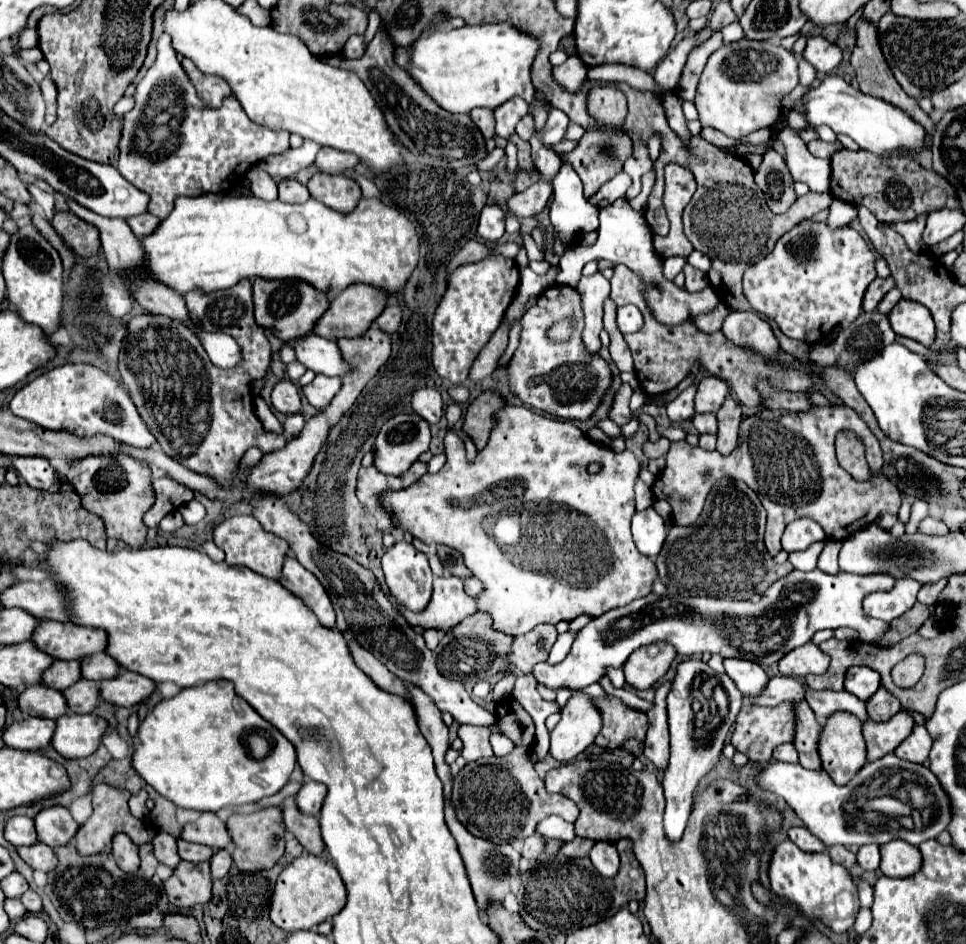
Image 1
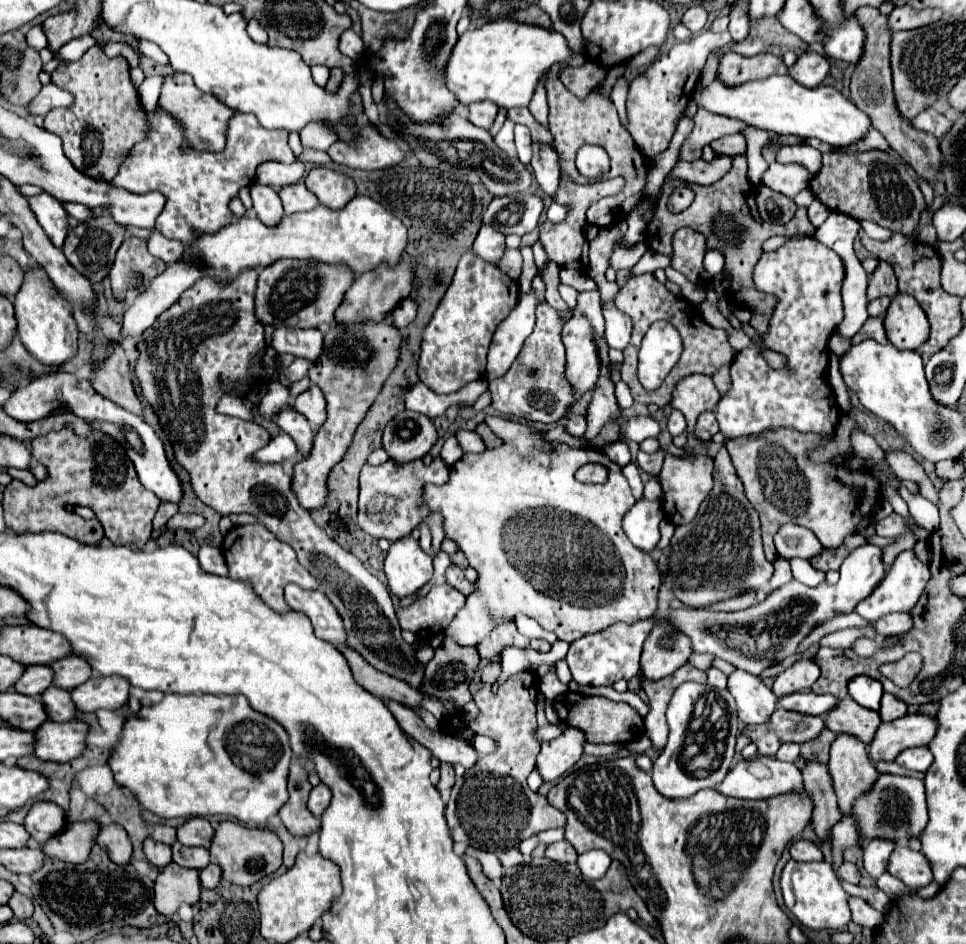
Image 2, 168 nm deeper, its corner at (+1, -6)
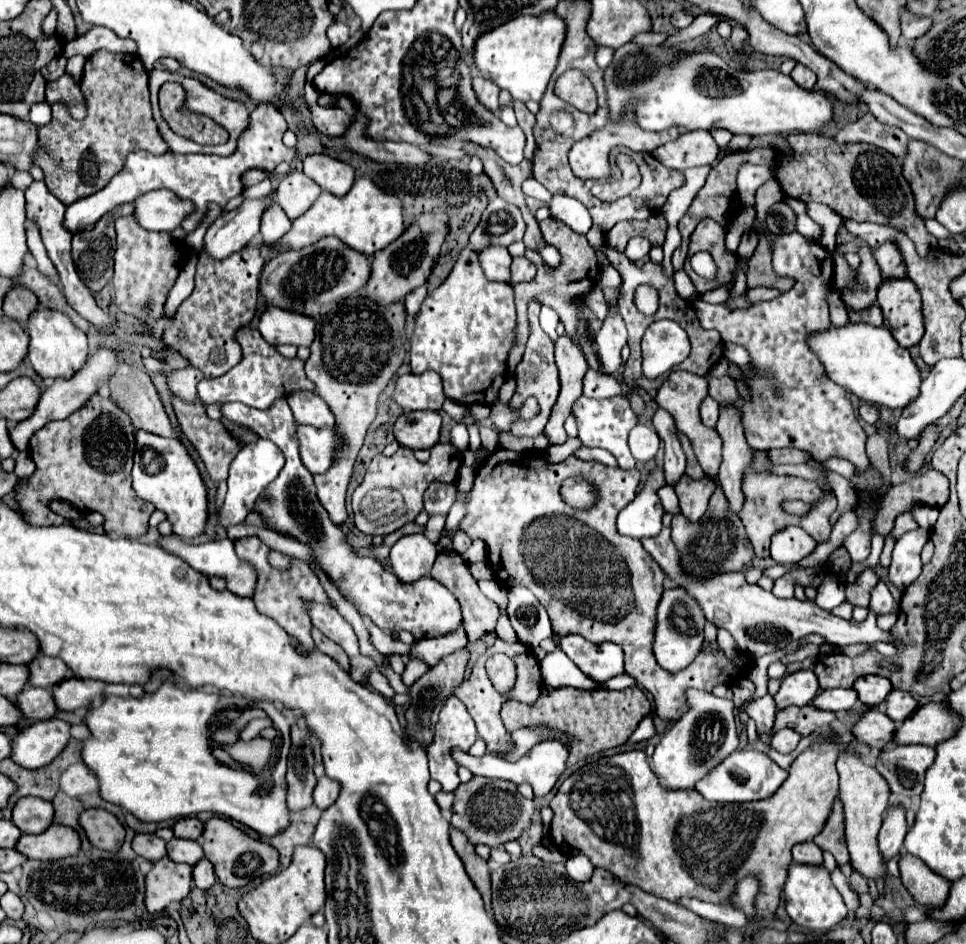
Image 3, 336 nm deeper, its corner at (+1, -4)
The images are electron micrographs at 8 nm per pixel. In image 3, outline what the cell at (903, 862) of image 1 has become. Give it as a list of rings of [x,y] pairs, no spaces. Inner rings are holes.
[[[906,851],[900,853],[900,879],[916,903],[926,903],[926,907],[938,907],[946,901],[950,883],[936,875],[922,859],[916,855],[908,855]]]

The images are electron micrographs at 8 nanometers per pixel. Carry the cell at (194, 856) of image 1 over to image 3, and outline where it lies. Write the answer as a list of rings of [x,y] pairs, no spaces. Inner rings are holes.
[[[174,837],[168,843],[168,857],[172,861],[176,861],[176,863],[196,865],[204,857],[204,851],[202,851],[202,847],[200,847],[198,841],[188,841],[188,839]]]

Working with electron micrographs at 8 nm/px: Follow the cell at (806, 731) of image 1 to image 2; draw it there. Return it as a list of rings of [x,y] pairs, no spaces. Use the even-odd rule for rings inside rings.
[[[814,761],[804,767],[802,777],[804,789],[812,793],[814,801],[814,817],[812,817],[814,833],[822,841],[830,841],[830,829],[842,819],[842,813],[836,803],[836,793],[832,789],[832,777],[828,775],[826,765]]]

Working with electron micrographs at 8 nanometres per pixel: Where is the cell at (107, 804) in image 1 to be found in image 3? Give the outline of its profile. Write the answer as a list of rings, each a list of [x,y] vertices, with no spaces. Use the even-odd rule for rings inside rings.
[[[52,823],[40,835],[22,835],[16,843],[16,851],[28,859],[56,861],[80,853],[80,835],[76,829]]]

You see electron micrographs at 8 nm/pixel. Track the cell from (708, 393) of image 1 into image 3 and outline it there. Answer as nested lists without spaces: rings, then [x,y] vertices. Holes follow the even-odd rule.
[[[672,371],[672,373],[666,377],[666,381],[662,383],[662,387],[660,387],[658,395],[656,395],[656,403],[658,403],[662,409],[666,409],[666,411],[674,417],[676,427],[690,439],[690,443],[692,443],[692,447],[694,447],[694,453],[696,453],[696,457],[698,457],[698,463],[702,465],[704,473],[706,473],[708,477],[716,477],[718,465],[720,465],[720,461],[722,461],[722,453],[720,453],[720,449],[722,449],[722,439],[720,439],[720,435],[718,435],[714,429],[706,427],[706,425],[700,421],[698,409],[700,409],[700,403],[702,403],[706,397],[708,397],[708,381],[706,381],[706,377],[692,375],[692,373],[688,373],[688,371]]]

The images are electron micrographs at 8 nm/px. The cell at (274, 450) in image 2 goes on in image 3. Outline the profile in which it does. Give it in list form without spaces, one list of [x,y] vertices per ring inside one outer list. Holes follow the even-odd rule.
[[[260,439],[256,443],[250,443],[246,447],[240,449],[240,453],[234,457],[232,465],[230,465],[230,475],[228,475],[228,493],[226,493],[226,501],[224,507],[220,511],[220,525],[230,527],[230,525],[238,525],[246,519],[246,515],[252,511],[256,499],[260,497],[260,493],[264,491],[264,487],[268,487],[268,483],[272,483],[276,479],[276,475],[280,473],[280,469],[284,467],[284,455],[282,451],[266,439]]]

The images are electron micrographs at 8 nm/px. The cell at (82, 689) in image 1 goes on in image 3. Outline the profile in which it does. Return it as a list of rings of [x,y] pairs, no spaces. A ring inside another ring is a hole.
[[[26,687],[16,697],[16,705],[22,709],[26,723],[36,723],[44,719],[52,719],[58,711],[52,691],[42,687]]]

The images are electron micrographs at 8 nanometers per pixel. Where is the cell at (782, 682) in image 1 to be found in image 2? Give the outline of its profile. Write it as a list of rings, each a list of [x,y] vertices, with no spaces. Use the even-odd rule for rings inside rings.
[[[812,691],[794,693],[792,697],[782,697],[778,701],[780,707],[790,709],[790,711],[798,711],[798,713],[806,713],[806,715],[824,715],[824,713],[832,711],[838,703],[840,703],[840,699],[830,693],[816,695]]]

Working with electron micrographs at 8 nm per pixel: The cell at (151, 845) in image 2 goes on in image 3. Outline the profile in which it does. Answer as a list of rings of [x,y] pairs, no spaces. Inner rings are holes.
[[[140,833],[140,835],[136,835],[134,841],[132,841],[132,849],[134,849],[140,857],[144,857],[144,859],[148,859],[148,861],[152,861],[152,863],[168,855],[168,851],[166,851],[166,841],[160,839],[160,837],[156,837],[154,833]]]

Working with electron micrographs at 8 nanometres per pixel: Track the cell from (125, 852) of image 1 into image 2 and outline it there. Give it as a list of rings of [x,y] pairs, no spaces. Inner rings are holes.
[[[118,823],[102,825],[96,835],[96,843],[98,845],[102,843],[102,847],[106,847],[110,859],[116,865],[126,865],[132,857],[132,843],[130,843],[126,831]]]

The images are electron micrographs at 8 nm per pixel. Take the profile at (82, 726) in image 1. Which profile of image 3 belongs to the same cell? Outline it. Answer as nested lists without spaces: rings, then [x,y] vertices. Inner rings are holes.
[[[48,719],[32,723],[14,739],[12,759],[26,769],[40,769],[52,763],[70,741],[70,723]]]

